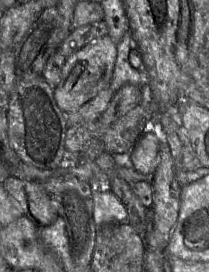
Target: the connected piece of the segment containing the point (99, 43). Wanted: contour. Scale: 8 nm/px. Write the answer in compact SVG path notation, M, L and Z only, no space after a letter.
M109 35L95 39L65 59L58 85L53 89L57 106L65 114L78 109L110 86L117 58L116 43Z

